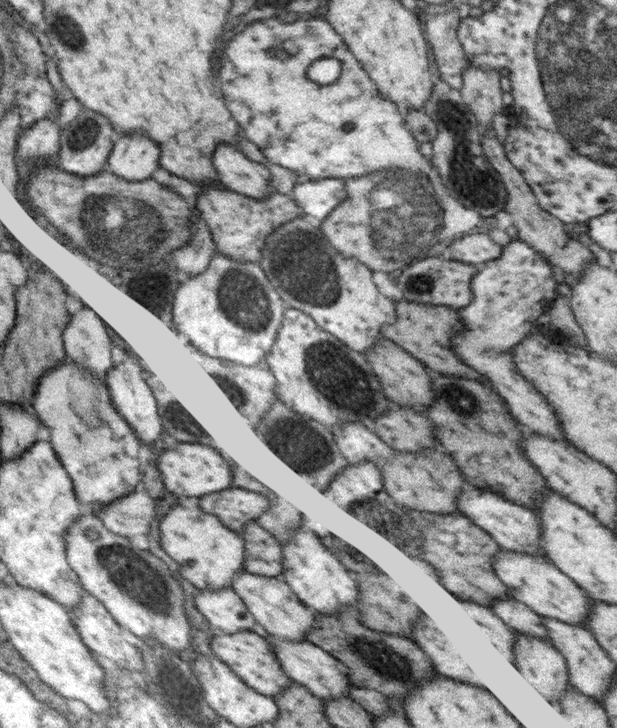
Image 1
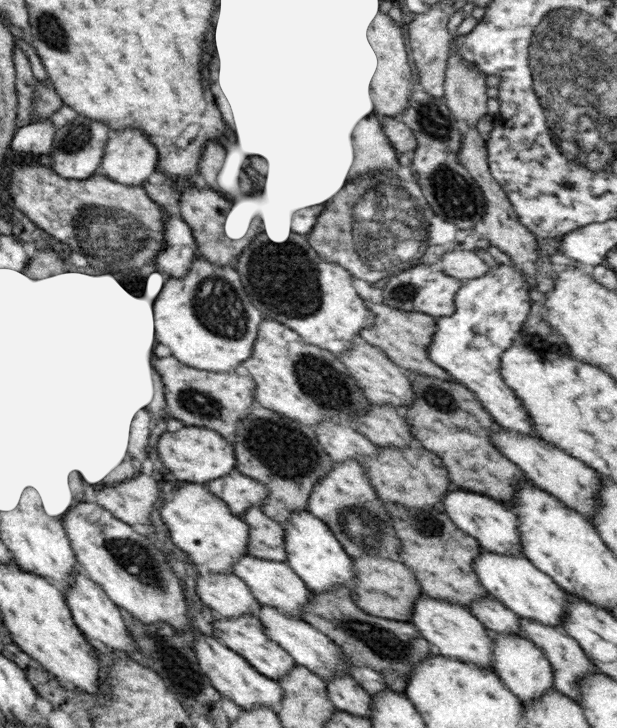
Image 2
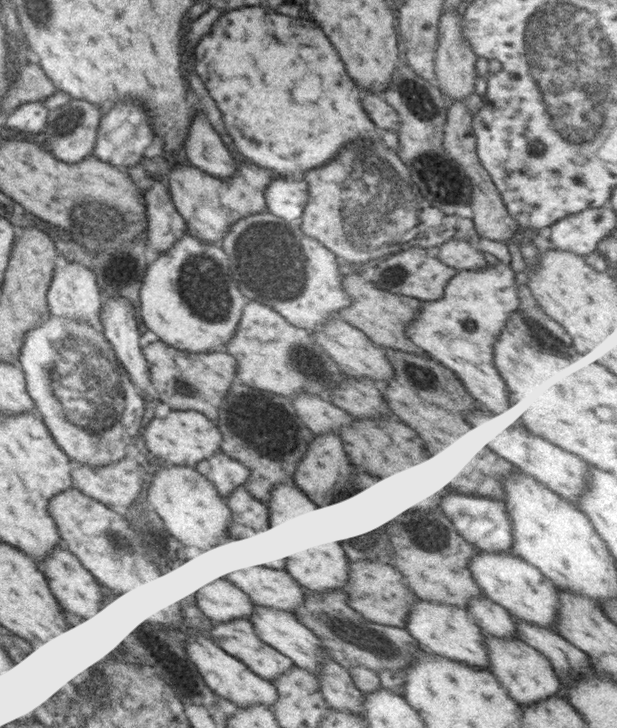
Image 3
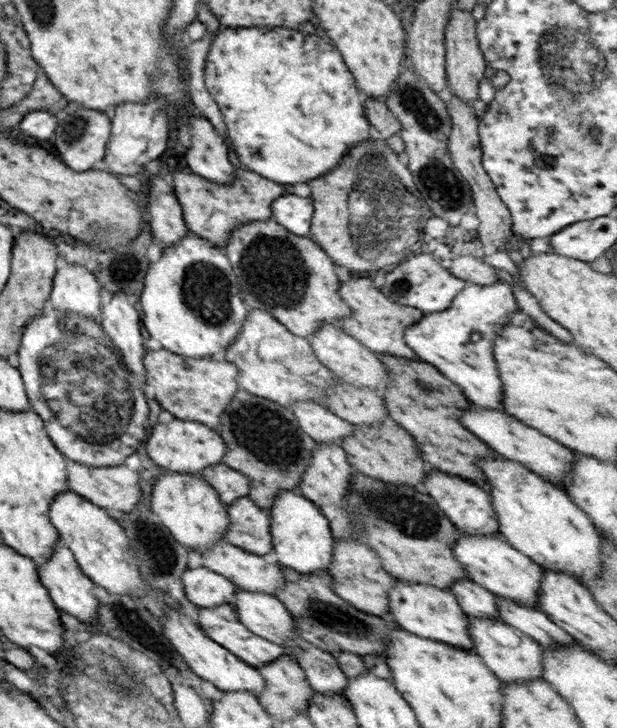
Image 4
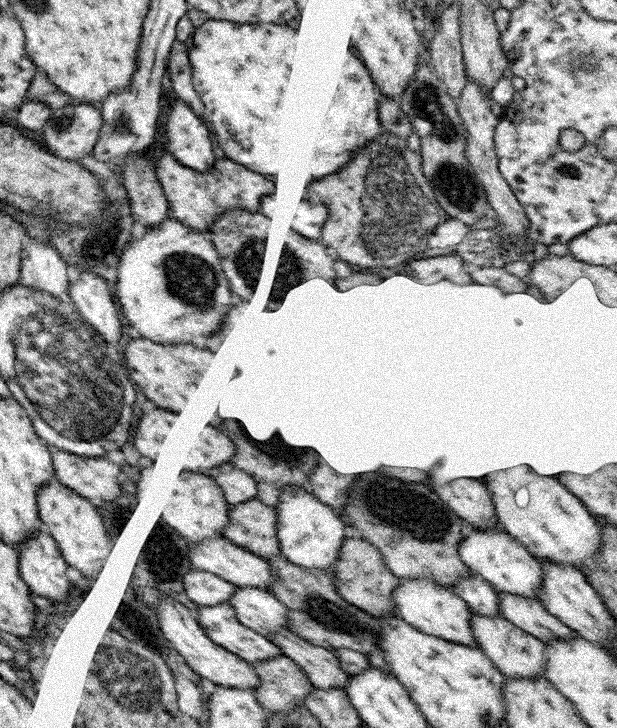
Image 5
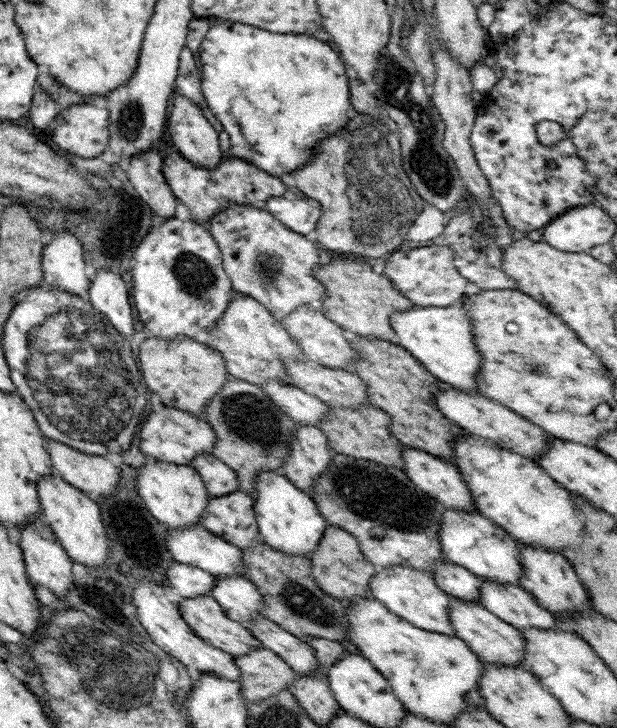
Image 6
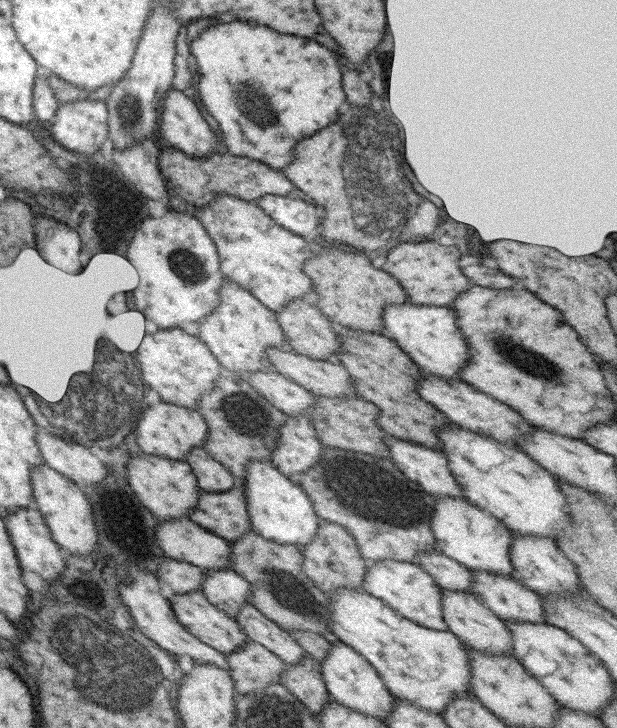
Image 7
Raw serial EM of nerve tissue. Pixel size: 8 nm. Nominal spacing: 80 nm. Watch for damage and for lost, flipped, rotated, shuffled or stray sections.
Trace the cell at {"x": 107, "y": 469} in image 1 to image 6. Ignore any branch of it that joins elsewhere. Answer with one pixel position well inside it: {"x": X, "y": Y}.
{"x": 76, "y": 373}

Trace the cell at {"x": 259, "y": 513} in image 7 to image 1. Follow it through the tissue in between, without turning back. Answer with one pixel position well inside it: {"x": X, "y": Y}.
{"x": 325, "y": 585}

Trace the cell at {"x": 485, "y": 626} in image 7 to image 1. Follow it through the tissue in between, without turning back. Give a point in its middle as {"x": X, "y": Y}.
{"x": 537, "y": 661}

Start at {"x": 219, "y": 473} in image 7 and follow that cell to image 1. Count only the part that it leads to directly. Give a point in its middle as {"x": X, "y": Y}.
{"x": 236, "y": 506}

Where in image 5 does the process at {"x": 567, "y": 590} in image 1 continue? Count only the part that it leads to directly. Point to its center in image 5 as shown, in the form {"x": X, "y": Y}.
{"x": 510, "y": 568}

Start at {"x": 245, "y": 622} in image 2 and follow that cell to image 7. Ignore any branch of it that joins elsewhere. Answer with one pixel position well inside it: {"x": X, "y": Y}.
{"x": 205, "y": 622}

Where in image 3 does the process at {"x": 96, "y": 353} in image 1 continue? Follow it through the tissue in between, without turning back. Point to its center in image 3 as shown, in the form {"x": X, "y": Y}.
{"x": 74, "y": 294}

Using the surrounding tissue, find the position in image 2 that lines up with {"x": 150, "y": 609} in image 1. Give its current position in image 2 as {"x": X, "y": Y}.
{"x": 159, "y": 600}

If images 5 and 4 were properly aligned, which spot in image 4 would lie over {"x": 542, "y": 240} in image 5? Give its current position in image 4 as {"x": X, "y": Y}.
{"x": 520, "y": 232}

